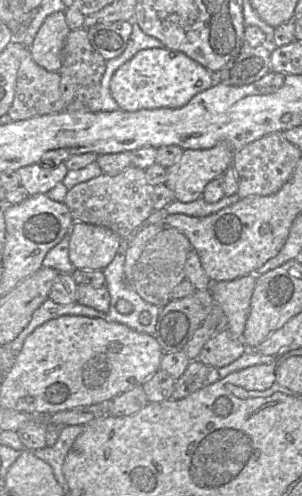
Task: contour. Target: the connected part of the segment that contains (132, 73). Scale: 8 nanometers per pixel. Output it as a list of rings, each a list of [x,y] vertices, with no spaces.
[[[167,48],[144,49],[120,66],[110,81],[110,92],[119,110],[181,108],[195,95],[213,86],[216,76],[180,51]]]

